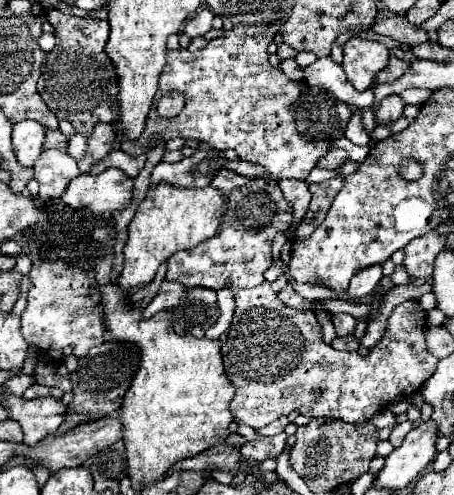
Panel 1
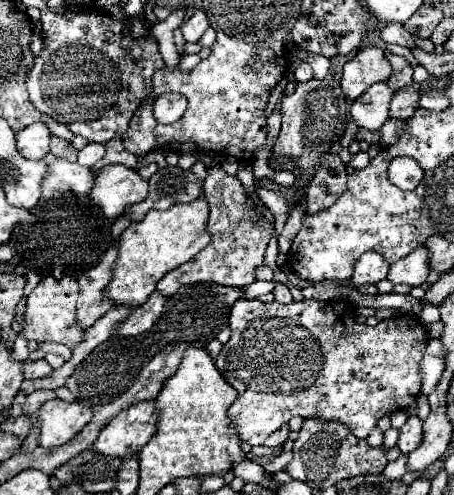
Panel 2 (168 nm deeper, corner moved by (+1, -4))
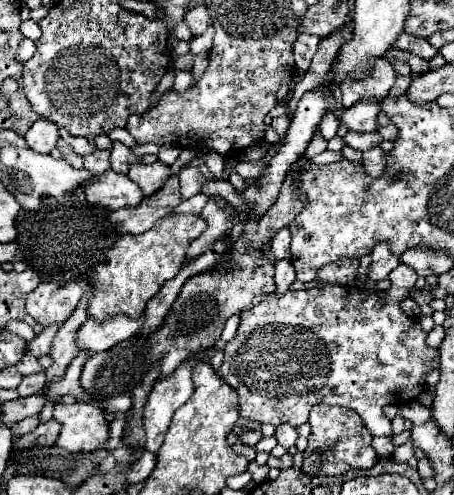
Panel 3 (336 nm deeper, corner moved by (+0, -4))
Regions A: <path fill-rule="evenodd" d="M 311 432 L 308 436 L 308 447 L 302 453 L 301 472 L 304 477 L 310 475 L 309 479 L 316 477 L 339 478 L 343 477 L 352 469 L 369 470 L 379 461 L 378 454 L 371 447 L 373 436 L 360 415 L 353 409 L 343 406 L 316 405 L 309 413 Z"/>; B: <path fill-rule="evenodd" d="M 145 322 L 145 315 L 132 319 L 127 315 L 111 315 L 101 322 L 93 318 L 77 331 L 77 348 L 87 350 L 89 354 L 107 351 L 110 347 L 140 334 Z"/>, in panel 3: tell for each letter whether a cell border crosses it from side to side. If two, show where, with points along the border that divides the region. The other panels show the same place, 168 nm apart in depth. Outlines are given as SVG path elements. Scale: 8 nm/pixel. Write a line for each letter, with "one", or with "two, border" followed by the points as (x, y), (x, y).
A: one
B: one

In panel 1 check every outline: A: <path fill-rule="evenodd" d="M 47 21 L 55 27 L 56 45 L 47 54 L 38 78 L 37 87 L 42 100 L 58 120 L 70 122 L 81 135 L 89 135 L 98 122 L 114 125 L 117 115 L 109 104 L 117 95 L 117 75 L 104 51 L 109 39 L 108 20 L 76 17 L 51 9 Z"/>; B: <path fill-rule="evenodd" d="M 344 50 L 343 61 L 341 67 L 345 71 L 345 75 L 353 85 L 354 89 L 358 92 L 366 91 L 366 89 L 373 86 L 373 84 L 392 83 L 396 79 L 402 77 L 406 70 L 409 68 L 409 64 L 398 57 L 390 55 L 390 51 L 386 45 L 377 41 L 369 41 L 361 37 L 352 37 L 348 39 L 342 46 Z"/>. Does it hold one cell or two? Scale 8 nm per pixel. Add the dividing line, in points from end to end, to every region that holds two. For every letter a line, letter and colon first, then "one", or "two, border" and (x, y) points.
A: one
B: two, border (390, 55), (387, 64), (375, 75), (373, 83)

